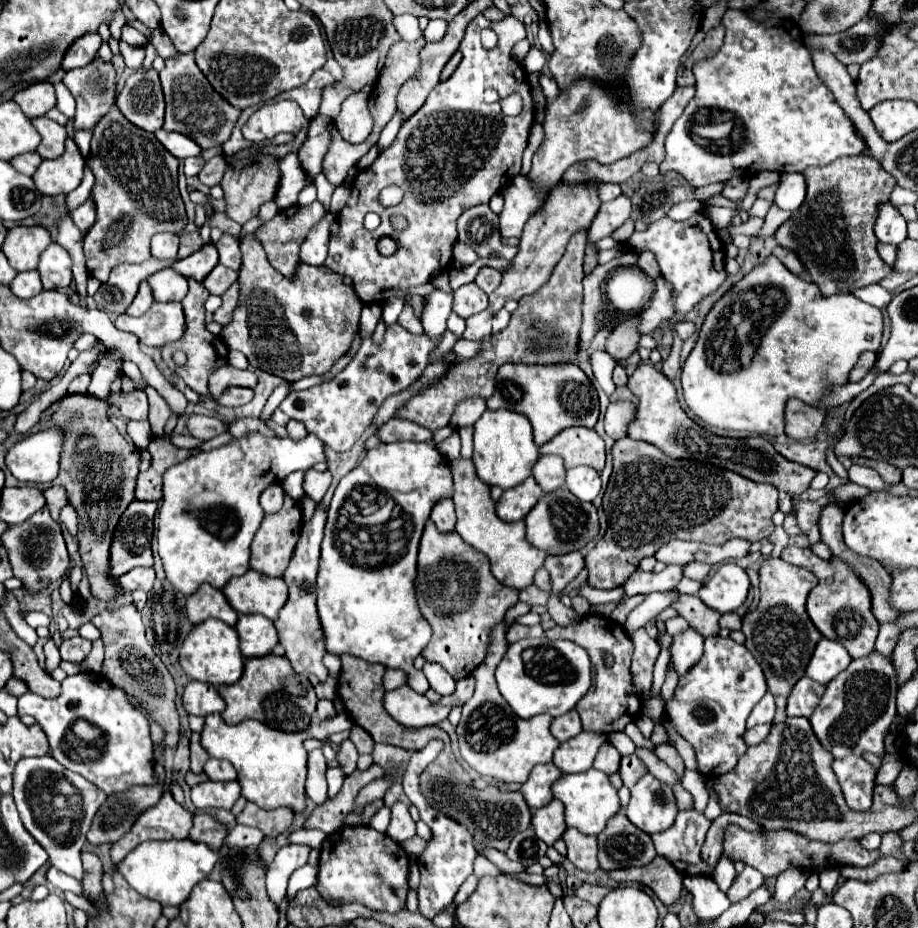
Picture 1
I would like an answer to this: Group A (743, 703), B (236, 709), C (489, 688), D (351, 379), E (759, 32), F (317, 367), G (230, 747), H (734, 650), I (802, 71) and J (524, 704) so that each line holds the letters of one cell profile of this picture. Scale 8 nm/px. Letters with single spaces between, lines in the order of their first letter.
A H
B
C
D
E I
F
G
J

